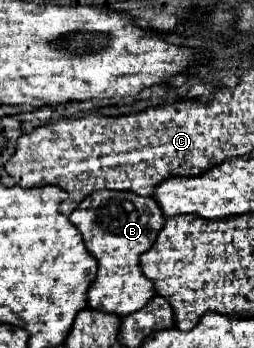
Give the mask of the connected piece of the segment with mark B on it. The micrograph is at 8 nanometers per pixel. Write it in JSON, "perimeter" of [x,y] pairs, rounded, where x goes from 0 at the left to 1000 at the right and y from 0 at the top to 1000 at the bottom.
{"perimeter":[[[374,546],[280,609],[272,632],[327,678],[335,713],[374,736],[390,776],[382,799],[343,833],[343,874],[366,891],[500,908],[555,891],[602,851],[602,810],[563,793],[547,770],[547,730],[587,718],[650,638],[634,598],[602,569],[547,563],[500,546]]]}

